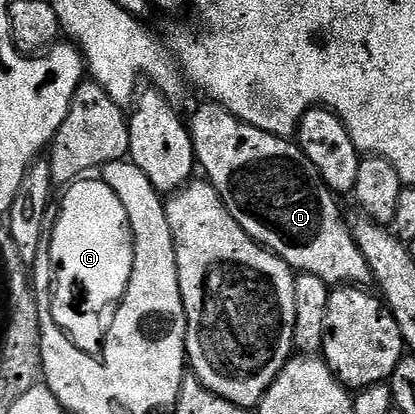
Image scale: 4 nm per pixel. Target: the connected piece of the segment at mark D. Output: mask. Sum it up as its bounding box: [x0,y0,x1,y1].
[189,101,372,285]

